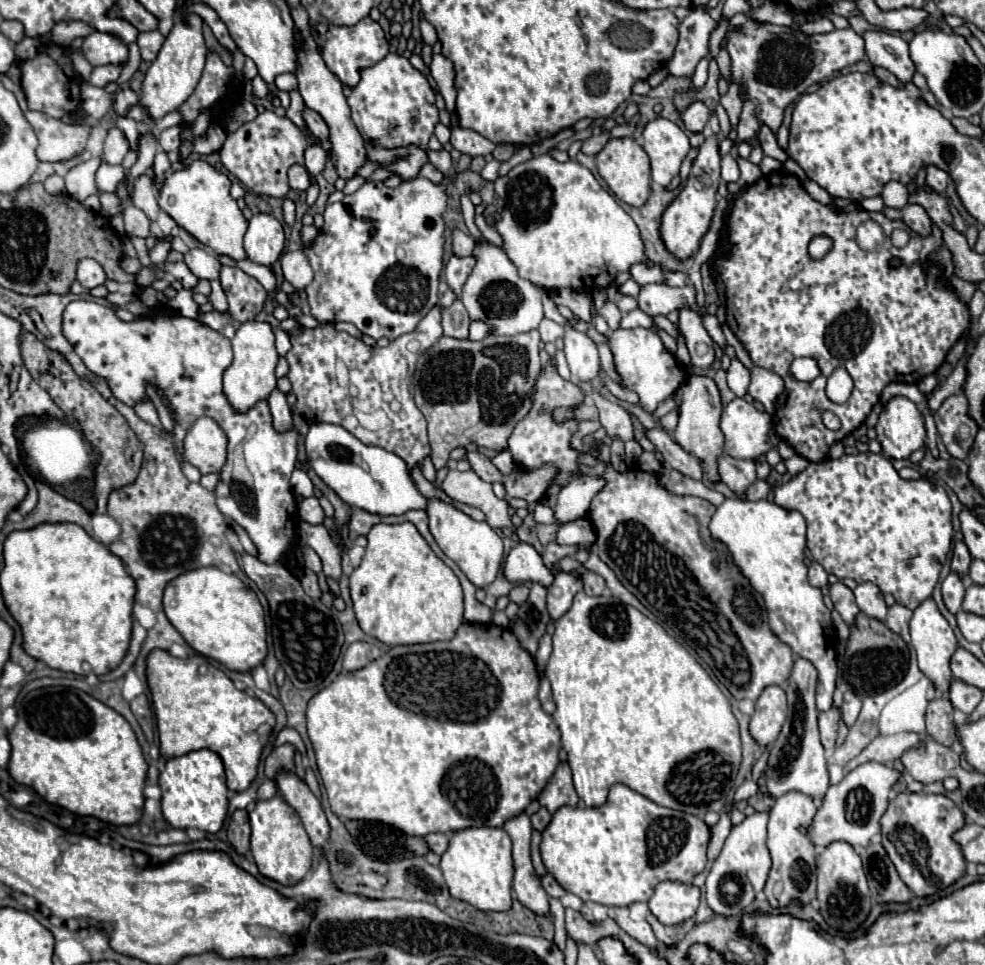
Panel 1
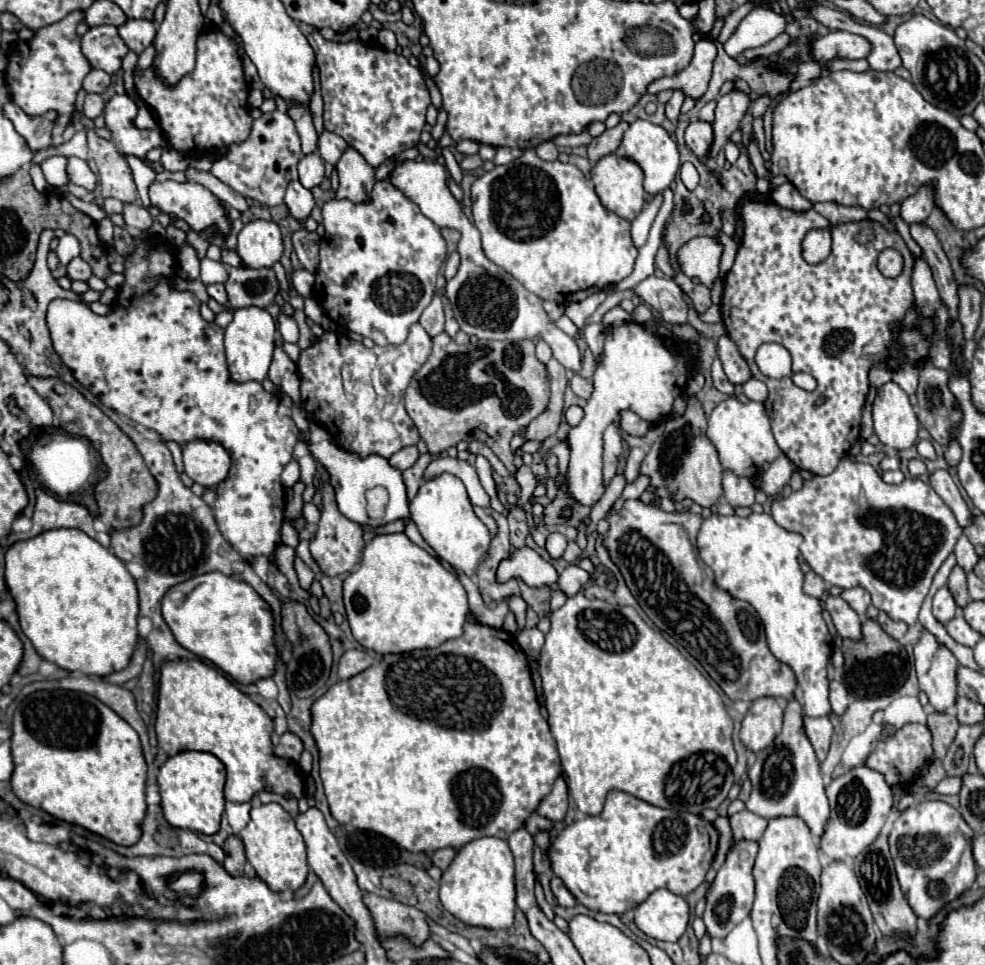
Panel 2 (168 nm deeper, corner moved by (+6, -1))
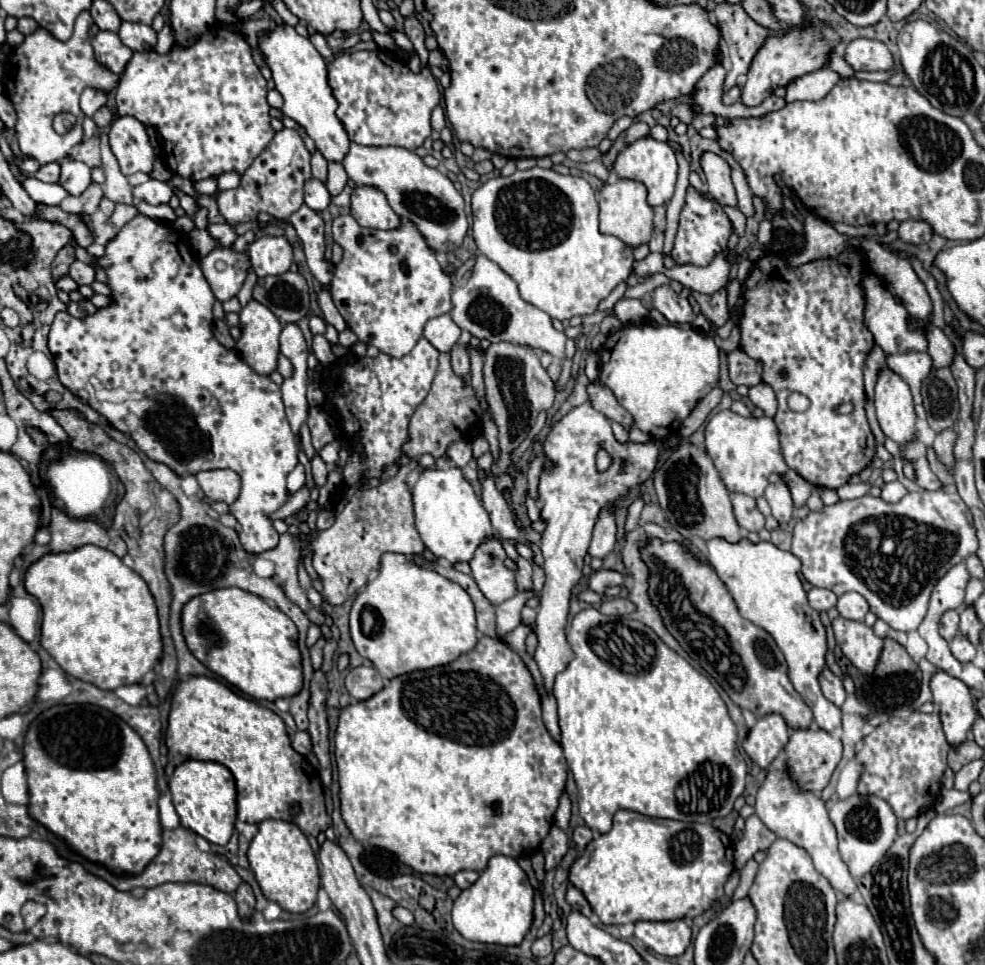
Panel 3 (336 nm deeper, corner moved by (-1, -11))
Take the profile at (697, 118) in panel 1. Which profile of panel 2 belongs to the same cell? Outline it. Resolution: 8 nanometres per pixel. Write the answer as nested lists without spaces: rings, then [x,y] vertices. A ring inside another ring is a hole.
[[[692,120],[686,128],[686,146],[696,154],[696,158],[704,160],[708,156],[710,144],[712,144],[712,126],[704,120]]]

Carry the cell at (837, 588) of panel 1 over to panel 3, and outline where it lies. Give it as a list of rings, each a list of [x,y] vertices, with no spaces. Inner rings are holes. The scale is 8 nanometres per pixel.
[[[847,618],[833,620],[835,640],[843,656],[863,674],[873,674],[879,654],[883,650],[883,638],[875,636],[865,622],[855,622]]]

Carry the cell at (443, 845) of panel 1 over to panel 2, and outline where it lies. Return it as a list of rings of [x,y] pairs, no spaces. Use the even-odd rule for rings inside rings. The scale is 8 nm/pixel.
[[[440,848],[440,850],[436,850],[436,852],[430,854],[430,860],[432,860],[432,864],[436,864],[440,870],[446,870],[448,864],[452,862],[454,854],[456,854],[454,848]]]

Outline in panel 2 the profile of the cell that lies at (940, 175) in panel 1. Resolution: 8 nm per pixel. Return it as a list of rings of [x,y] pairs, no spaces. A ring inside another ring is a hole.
[[[922,184],[916,194],[908,196],[902,202],[900,216],[908,224],[916,224],[916,222],[924,222],[932,212],[932,208],[934,208],[934,188],[930,184]]]

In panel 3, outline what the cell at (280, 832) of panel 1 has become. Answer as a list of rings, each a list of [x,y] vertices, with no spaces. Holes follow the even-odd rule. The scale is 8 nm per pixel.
[[[263,820],[259,824],[259,832],[251,840],[247,858],[255,880],[267,900],[277,902],[291,914],[307,912],[315,904],[319,890],[317,858],[309,846],[307,836],[299,830],[297,824],[283,820]]]

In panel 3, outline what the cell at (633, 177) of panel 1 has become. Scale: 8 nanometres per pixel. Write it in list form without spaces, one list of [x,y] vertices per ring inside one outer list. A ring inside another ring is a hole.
[[[617,180],[605,184],[599,192],[599,232],[617,236],[627,246],[637,248],[647,244],[653,232],[653,208],[647,204],[647,190],[635,180]]]

